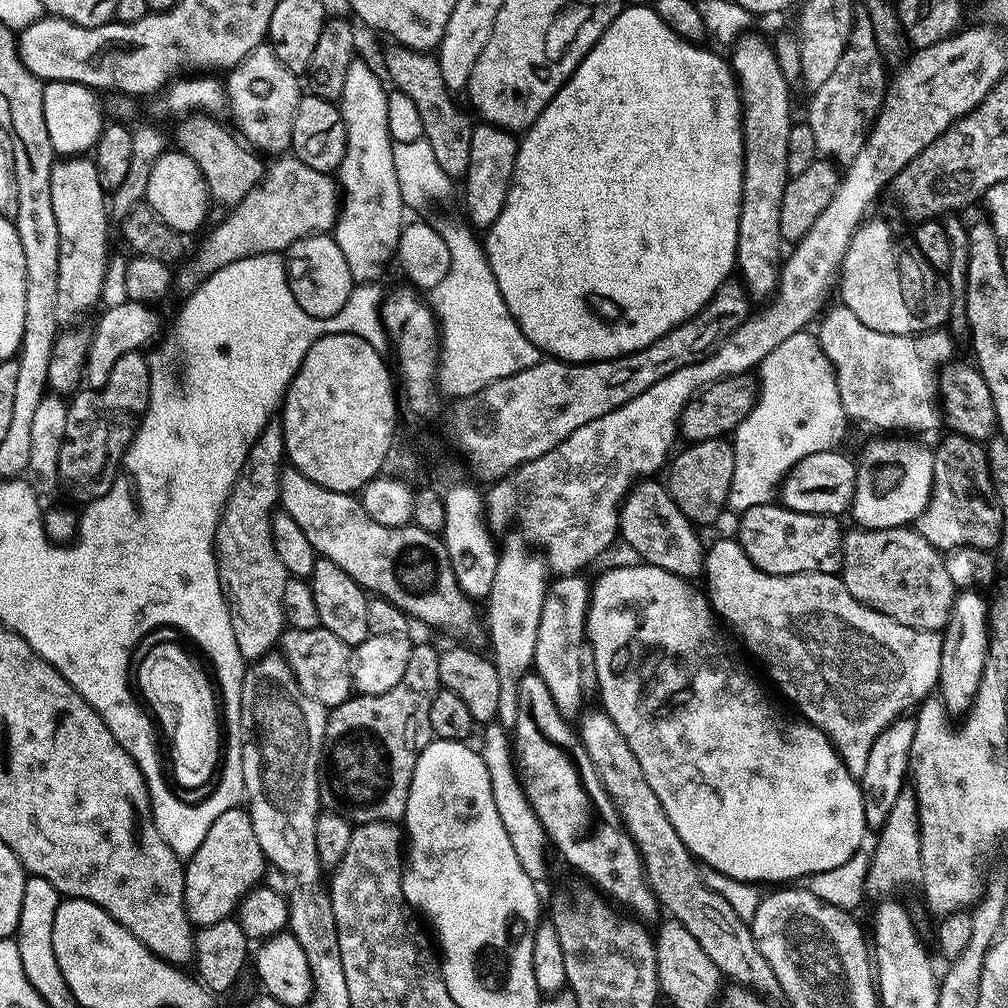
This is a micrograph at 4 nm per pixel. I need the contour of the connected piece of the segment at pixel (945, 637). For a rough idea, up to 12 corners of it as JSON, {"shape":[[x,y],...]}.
{"shape":[[957,591],[942,629],[938,698],[972,707],[988,653],[988,605]]}

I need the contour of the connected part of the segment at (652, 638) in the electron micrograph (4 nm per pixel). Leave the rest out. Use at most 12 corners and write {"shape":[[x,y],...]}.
{"shape":[[591,581],[586,642],[678,838],[745,884],[861,851],[857,777],[703,591]]}

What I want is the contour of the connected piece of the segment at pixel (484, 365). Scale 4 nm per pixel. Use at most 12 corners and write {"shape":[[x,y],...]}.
{"shape":[[434,220],[450,250],[430,289],[438,384],[452,398],[534,366],[477,233]]}

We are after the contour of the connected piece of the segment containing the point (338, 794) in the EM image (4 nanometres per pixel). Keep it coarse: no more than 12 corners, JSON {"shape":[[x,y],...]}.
{"shape":[[417,643],[394,690],[329,711],[320,802],[403,821],[434,739],[440,652]]}

